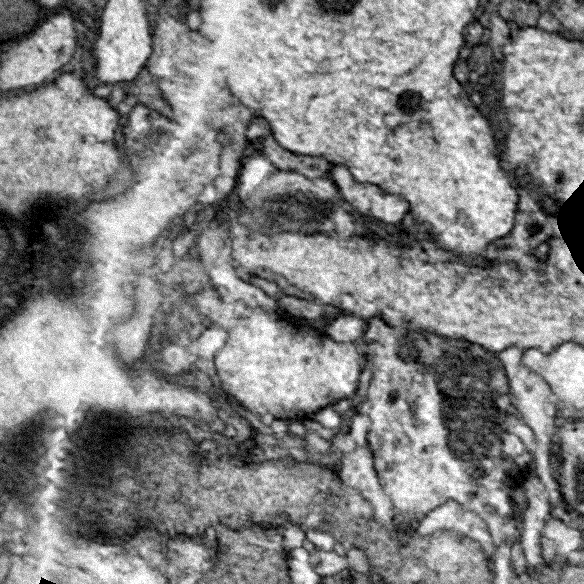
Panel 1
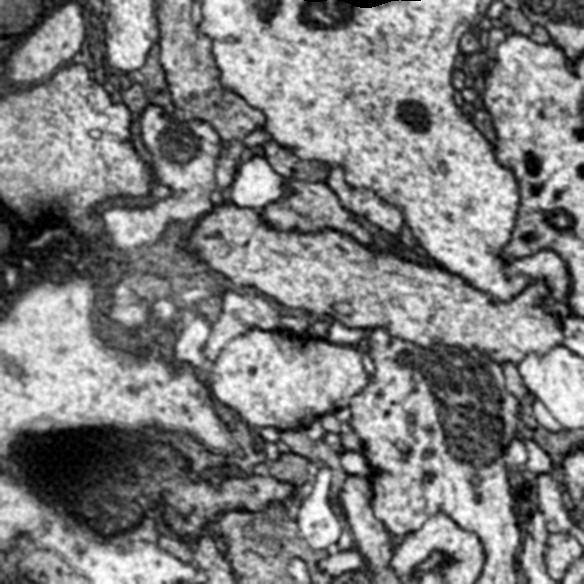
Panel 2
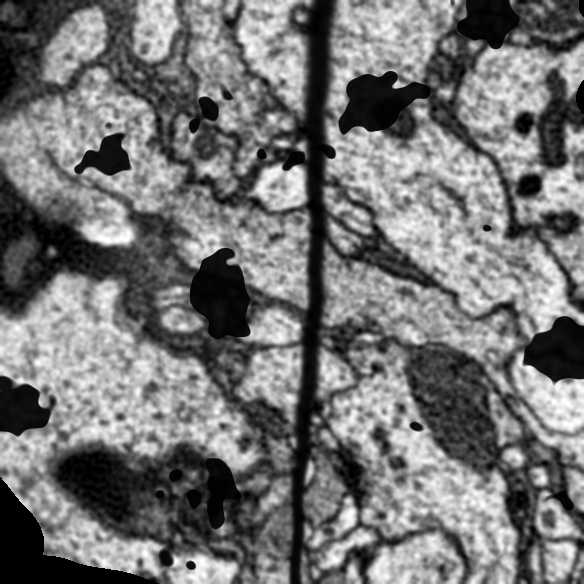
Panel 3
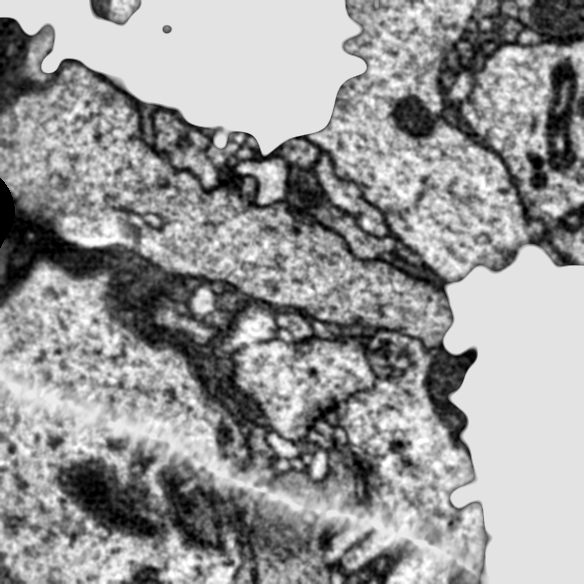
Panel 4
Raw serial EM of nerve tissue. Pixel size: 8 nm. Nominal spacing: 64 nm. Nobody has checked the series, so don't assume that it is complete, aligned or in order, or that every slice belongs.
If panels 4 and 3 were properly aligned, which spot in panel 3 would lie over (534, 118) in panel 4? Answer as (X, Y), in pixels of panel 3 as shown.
(526, 120)

